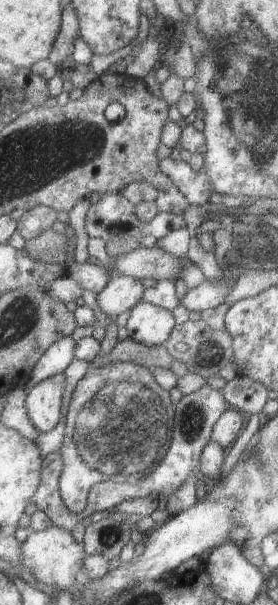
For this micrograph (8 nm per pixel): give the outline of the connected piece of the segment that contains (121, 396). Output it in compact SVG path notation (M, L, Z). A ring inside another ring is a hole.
M116 362L104 367L99 367L97 370L91 373L85 372L84 376L76 383L73 391L71 392L71 399L67 408L66 437L64 438L64 443L62 444L60 451L64 460L64 469L62 472L62 478L60 480L60 487L65 504L72 510L78 512L87 505L87 503L90 501L90 490L97 483L129 483L131 481L142 481L145 477L156 470L170 451L170 446L172 444L174 435L172 429L176 420L175 402L171 400L171 392L164 389L160 382L157 382L156 376L149 367L141 366L137 363Z

